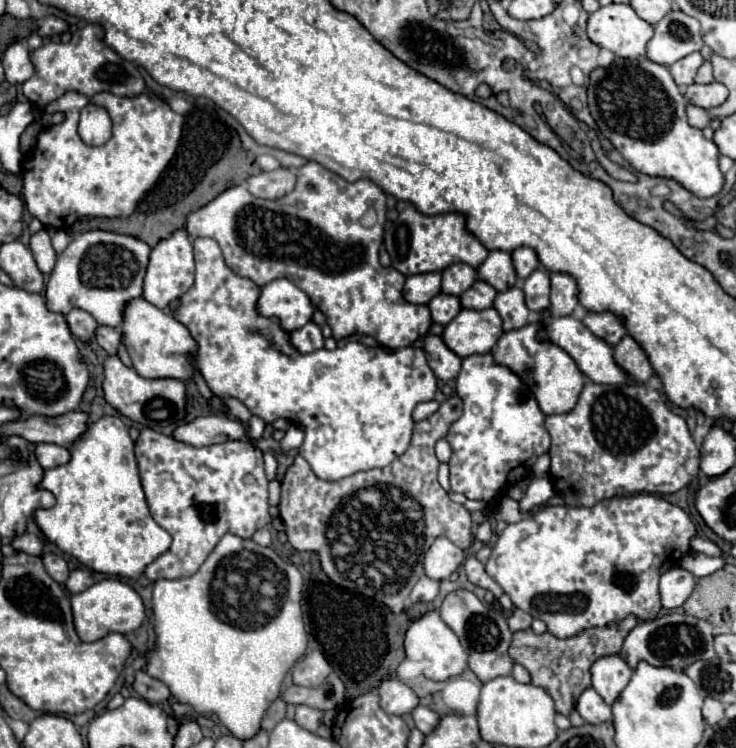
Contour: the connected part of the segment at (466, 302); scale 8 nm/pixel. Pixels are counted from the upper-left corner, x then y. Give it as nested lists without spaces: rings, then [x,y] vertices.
[[[476,280],[462,296],[460,296],[460,304],[462,308],[472,308],[472,310],[484,310],[484,308],[490,308],[494,298],[496,298],[496,290],[482,282],[482,280]]]

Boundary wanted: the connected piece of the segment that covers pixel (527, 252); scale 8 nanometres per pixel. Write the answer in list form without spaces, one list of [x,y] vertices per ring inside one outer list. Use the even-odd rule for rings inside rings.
[[[516,248],[512,252],[512,262],[514,262],[514,268],[516,268],[516,274],[518,278],[528,278],[536,268],[538,268],[538,258],[536,258],[536,252],[532,248]]]

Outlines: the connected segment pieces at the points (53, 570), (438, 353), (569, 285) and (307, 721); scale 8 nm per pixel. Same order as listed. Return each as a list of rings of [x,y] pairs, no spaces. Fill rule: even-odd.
[[[48,552],[48,554],[44,554],[44,556],[42,556],[42,562],[44,562],[46,572],[48,572],[56,582],[60,582],[60,584],[64,584],[64,582],[66,582],[66,578],[68,578],[70,570],[68,570],[68,564],[64,562],[64,558],[62,558],[62,556]]]
[[[424,336],[424,352],[426,352],[426,360],[432,368],[432,372],[448,382],[454,380],[462,368],[462,358],[456,356],[444,342],[440,336]]]
[[[554,272],[550,276],[552,290],[550,290],[550,310],[554,316],[568,316],[578,306],[578,288],[572,276]]]
[[[296,706],[296,722],[310,732],[318,730],[322,718],[324,718],[324,712],[320,710],[314,710],[310,706]]]

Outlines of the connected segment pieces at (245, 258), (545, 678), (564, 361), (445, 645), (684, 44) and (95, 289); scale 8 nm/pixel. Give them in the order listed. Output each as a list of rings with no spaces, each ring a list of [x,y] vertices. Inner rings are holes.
[[[306,162],[302,168],[296,170],[296,176],[296,188],[280,200],[254,198],[244,184],[224,190],[200,210],[188,214],[188,234],[192,238],[214,238],[226,258],[226,264],[236,274],[250,278],[258,286],[264,286],[276,278],[288,278],[290,282],[294,282],[310,298],[312,306],[326,316],[326,322],[332,328],[332,338],[336,342],[352,334],[368,334],[386,348],[412,346],[428,332],[430,310],[427,305],[408,304],[402,298],[402,286],[406,276],[394,270],[392,266],[382,268],[378,260],[386,222],[384,190],[378,188],[372,180],[348,182],[316,162]],[[370,206],[376,212],[376,222],[372,226],[364,226],[362,216],[368,212]]]
[[[626,616],[624,620],[620,620],[616,624],[608,624],[602,628],[590,628],[590,630],[584,630],[584,632],[570,636],[570,638],[564,638],[564,640],[556,638],[552,632],[536,634],[532,628],[518,630],[518,632],[514,632],[514,638],[510,644],[510,656],[530,672],[532,682],[536,686],[542,686],[554,698],[556,712],[568,716],[576,706],[578,694],[582,690],[590,688],[592,662],[598,660],[600,656],[620,652],[626,634],[636,624],[638,624],[636,616]]]
[[[532,322],[522,330],[504,332],[494,348],[494,358],[498,364],[512,368],[528,384],[544,414],[566,414],[566,410],[572,410],[578,402],[578,394],[584,386],[584,374],[562,348],[550,342],[538,342],[536,332],[538,322]]]
[[[430,608],[422,618],[414,620],[410,624],[410,628],[406,630],[404,648],[406,648],[406,658],[422,662],[424,664],[424,676],[430,680],[436,680],[436,682],[458,676],[468,666],[466,664],[468,654],[464,654],[464,648],[462,648],[458,636],[450,630],[450,626],[446,626],[442,622],[438,610],[434,610],[434,608]]]
[[[674,8],[654,26],[654,38],[648,42],[648,58],[652,62],[672,66],[680,58],[700,52],[702,46],[700,22]]]
[[[90,230],[76,236],[62,254],[46,282],[46,308],[68,314],[72,308],[86,310],[98,324],[116,328],[122,324],[124,308],[130,300],[142,298],[142,280],[146,274],[150,246],[134,236]]]

